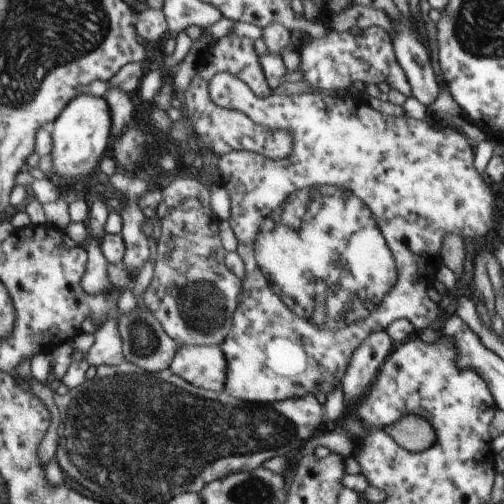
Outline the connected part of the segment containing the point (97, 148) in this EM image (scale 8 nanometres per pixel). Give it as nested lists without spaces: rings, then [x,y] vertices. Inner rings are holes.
[[[83,94],[77,97],[51,126],[54,148],[52,169],[58,176],[72,178],[87,177],[100,166],[104,157],[111,154],[114,145],[114,114],[106,96],[96,97]]]

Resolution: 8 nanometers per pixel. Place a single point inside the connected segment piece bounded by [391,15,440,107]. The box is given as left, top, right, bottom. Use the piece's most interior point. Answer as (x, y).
(414, 57)

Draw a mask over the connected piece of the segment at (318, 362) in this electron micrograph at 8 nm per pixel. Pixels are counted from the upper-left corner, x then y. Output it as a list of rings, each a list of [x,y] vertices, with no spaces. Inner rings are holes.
[[[224,72],[219,74],[211,82],[211,94],[214,102],[229,108],[236,108],[239,111],[248,113],[254,122],[260,125],[270,126],[272,130],[290,130],[295,142],[294,152],[286,160],[274,160],[268,156],[250,151],[241,150],[223,155],[220,160],[219,172],[221,175],[220,184],[228,188],[232,194],[233,215],[230,220],[231,226],[239,240],[238,253],[246,266],[245,289],[242,306],[236,312],[234,328],[226,342],[222,345],[226,356],[230,358],[230,374],[226,392],[232,396],[238,396],[246,402],[282,402],[291,398],[304,398],[308,394],[323,392],[328,394],[336,388],[336,384],[344,390],[343,380],[348,376],[350,364],[354,362],[354,354],[358,346],[374,332],[383,331],[391,322],[396,319],[410,320],[419,332],[426,329],[438,316],[438,306],[428,296],[428,284],[422,282],[428,278],[432,264],[438,266],[440,262],[440,246],[446,234],[454,233],[461,236],[464,241],[475,243],[476,239],[484,238],[490,230],[498,226],[498,202],[496,191],[488,186],[483,176],[474,170],[474,150],[470,148],[466,136],[462,136],[451,126],[436,130],[423,120],[412,120],[412,117],[403,115],[384,115],[374,108],[365,99],[362,99],[360,92],[352,90],[348,96],[338,96],[324,93],[314,94],[286,94],[276,93],[270,98],[260,98],[256,92],[242,78]]]

